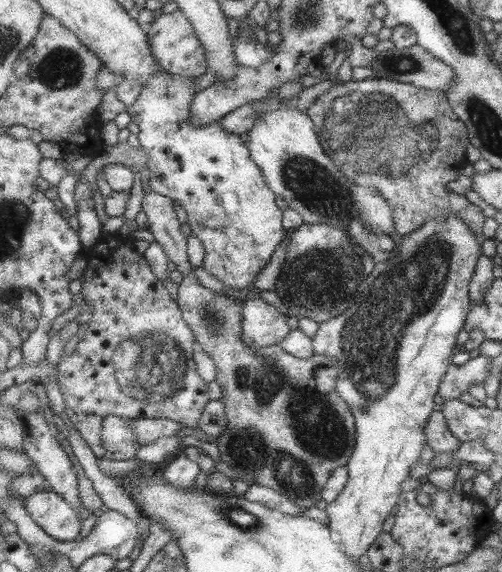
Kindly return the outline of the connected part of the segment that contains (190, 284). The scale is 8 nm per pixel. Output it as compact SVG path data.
M149 189L142 192L141 210L147 218L147 230L182 275L177 286L181 314L195 334L196 342L200 343L200 353L208 355L215 366L214 382L218 383L222 392L226 416L226 426L215 442L220 462L240 474L247 485L271 488L303 509L314 506L327 478L336 468L346 467L355 449L355 418L343 398L336 394L334 379L339 376L337 360L328 355L316 354L310 358L296 358L280 346L247 346L242 339L242 314L239 311L242 301L228 299L224 293L208 289L204 282L200 282L200 278L192 275L191 264L186 256L187 238L180 233L180 223L172 207L173 200Z

